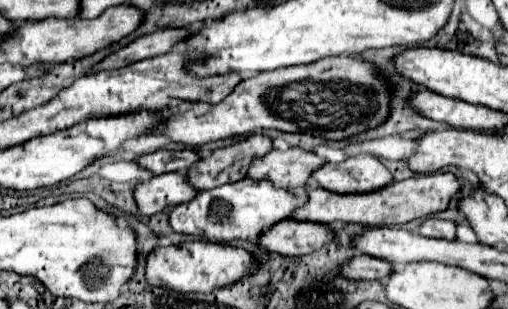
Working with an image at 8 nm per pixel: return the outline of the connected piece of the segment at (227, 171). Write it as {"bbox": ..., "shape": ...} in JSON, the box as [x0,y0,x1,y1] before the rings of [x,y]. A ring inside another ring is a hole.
{"bbox":[187,134,271,190],"shape":[[[249,134],[243,142],[235,142],[227,148],[217,148],[211,156],[197,160],[193,168],[187,168],[187,180],[195,190],[207,190],[221,184],[237,182],[245,176],[251,158],[263,156],[271,150],[271,140],[263,134]]]}

